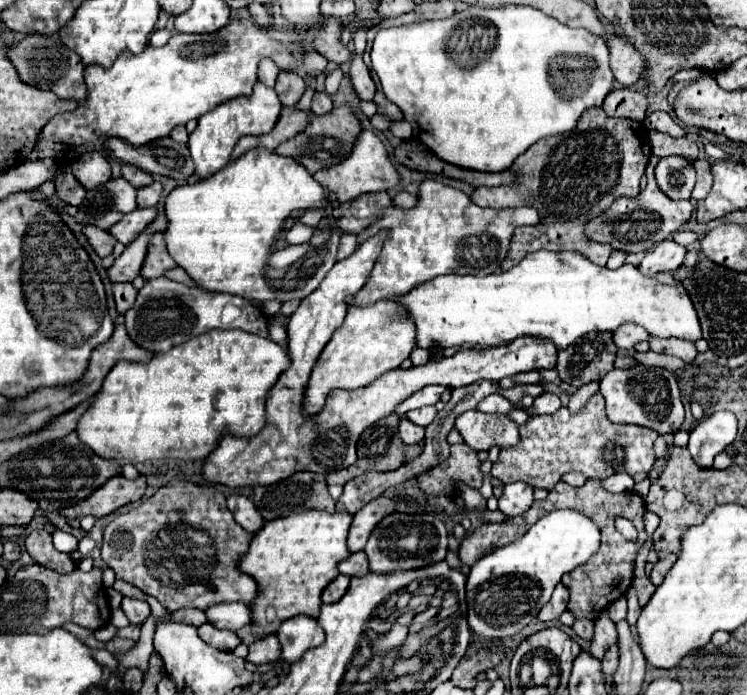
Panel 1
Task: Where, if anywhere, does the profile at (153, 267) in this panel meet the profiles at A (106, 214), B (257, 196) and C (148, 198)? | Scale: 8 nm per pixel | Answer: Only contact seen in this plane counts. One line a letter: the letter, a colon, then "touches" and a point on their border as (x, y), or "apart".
A: apart
B: touches (168, 251)
C: apart

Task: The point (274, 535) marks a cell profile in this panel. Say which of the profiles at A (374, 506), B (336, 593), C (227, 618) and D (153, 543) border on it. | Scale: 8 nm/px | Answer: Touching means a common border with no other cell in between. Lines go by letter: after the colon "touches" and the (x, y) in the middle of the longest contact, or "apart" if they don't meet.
A: touches (348, 534)
B: touches (326, 586)
C: touches (251, 614)
D: touches (246, 572)

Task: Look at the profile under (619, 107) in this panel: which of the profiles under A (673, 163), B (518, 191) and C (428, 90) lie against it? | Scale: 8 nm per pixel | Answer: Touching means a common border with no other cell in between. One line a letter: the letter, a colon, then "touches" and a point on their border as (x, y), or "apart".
A: apart
B: touches (619, 117)
C: touches (605, 98)

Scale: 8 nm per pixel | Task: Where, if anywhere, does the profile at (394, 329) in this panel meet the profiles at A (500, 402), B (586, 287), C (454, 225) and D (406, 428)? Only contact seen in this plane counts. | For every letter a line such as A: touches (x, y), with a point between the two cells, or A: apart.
A: apart
B: touches (411, 319)
C: touches (371, 304)
D: apart

